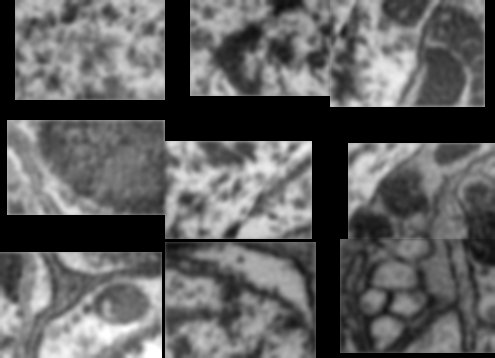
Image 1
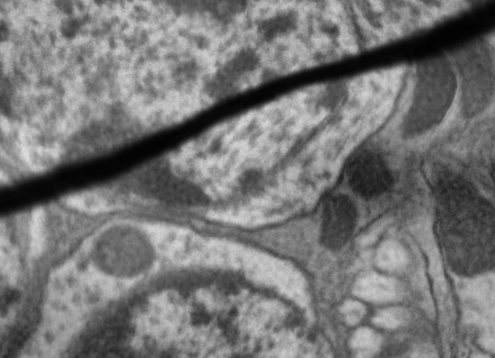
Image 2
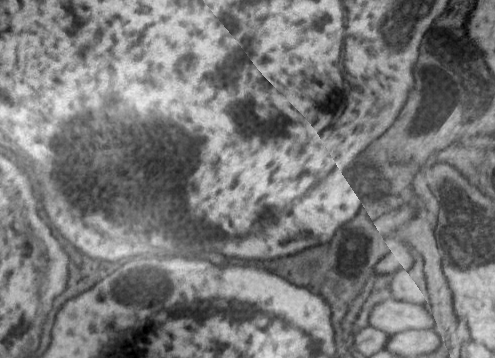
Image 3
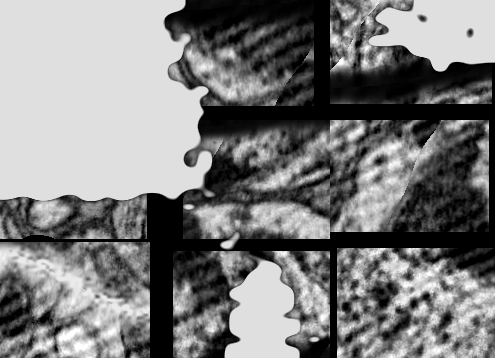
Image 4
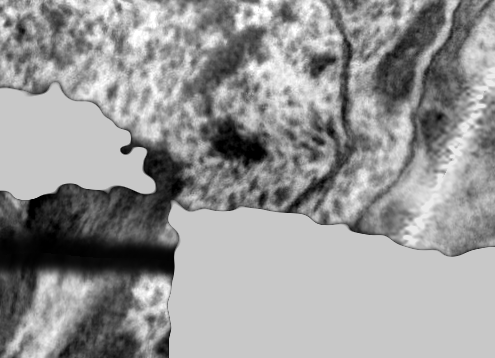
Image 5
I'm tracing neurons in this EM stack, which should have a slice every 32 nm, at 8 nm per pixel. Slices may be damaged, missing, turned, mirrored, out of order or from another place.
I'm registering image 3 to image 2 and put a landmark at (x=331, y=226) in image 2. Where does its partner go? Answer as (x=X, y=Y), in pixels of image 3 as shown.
(x=347, y=255)

